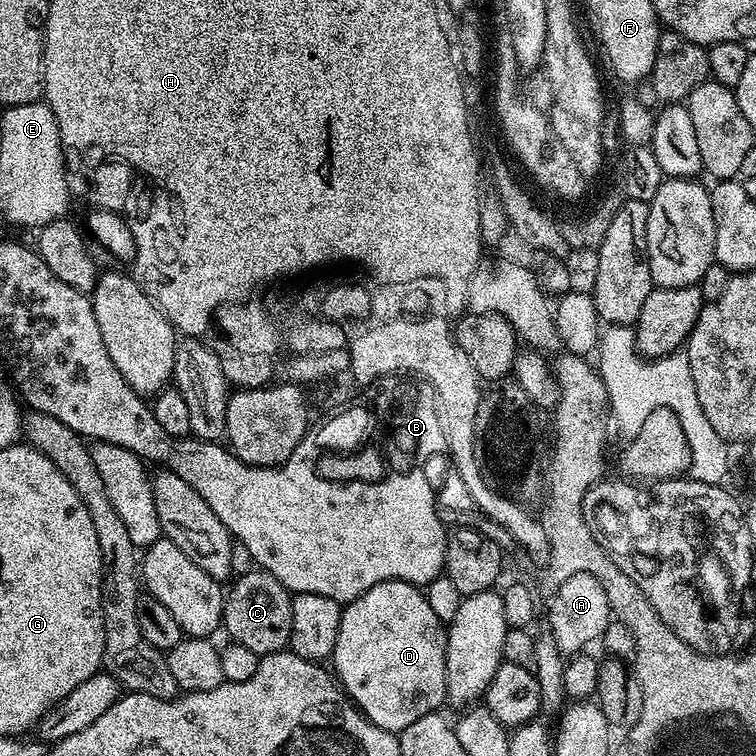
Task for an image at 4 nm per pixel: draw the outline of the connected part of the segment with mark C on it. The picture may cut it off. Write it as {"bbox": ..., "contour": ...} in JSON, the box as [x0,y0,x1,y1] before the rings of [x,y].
{"bbox":[222,571,293,657],"contour":[[[255,571],[246,573],[232,589],[227,589],[222,628],[232,635],[229,637],[235,643],[250,646],[250,650],[261,657],[272,652],[283,652],[289,647],[293,593],[269,572]]]}

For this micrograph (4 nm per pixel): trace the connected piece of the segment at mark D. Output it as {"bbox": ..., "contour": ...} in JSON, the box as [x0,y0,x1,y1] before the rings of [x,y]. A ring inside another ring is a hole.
{"bbox":[330,580,446,734],"contour":[[[387,580],[363,592],[357,600],[347,601],[340,613],[338,642],[330,657],[331,667],[353,704],[368,717],[371,724],[399,734],[410,722],[418,722],[426,714],[437,711],[445,703],[446,625],[434,615],[423,591],[405,580]]]}

